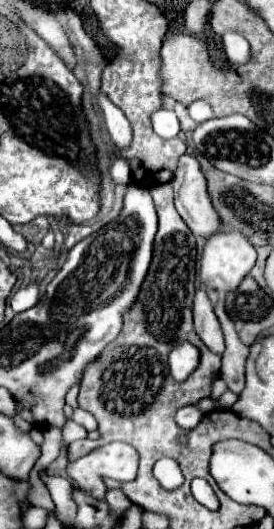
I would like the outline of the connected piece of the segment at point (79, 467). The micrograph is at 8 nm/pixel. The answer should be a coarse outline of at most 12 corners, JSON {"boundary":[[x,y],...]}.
{"boundary":[[120,442],[68,464],[68,476],[96,500],[102,478],[134,480],[138,452]]}

